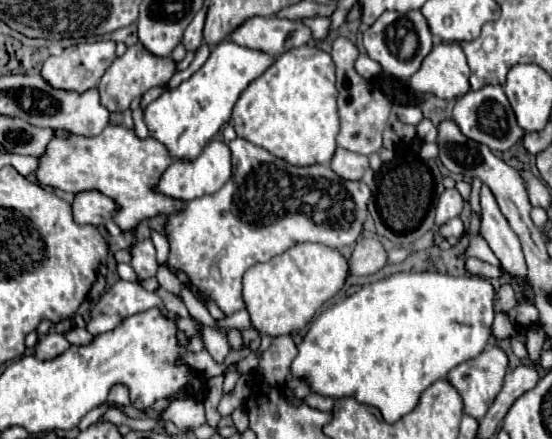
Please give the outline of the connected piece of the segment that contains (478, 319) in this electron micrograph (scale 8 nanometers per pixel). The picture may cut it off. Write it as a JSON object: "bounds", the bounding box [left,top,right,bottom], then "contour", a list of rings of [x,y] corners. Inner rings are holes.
{"bounds":[290,271,494,423],"contour":[[[400,271],[374,283],[362,285],[356,293],[324,309],[310,325],[298,355],[290,365],[290,377],[302,379],[320,395],[342,399],[352,397],[360,403],[378,407],[388,423],[396,423],[410,413],[424,389],[444,379],[452,367],[478,357],[492,333],[494,287],[482,277]]]}

